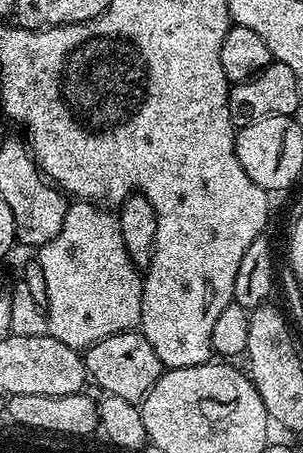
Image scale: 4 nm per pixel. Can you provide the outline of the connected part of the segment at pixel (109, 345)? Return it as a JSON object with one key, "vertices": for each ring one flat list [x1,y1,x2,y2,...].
{"vertices":[[141,330,116,333,112,337,104,337,104,341,96,341,85,348,86,374,107,395,124,397,124,401,141,404,146,394,153,389,163,375,164,368,160,357,156,357,156,349,148,345]]}

